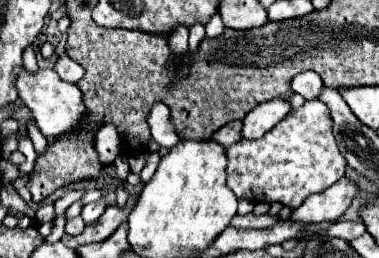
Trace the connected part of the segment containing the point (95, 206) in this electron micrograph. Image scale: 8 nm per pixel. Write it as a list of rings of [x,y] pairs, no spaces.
[[[99,199],[99,201],[95,201],[95,203],[89,203],[89,205],[85,205],[83,207],[83,211],[81,211],[81,217],[83,217],[83,221],[89,225],[89,223],[95,223],[101,215],[103,215],[103,211],[105,211],[105,199]]]

